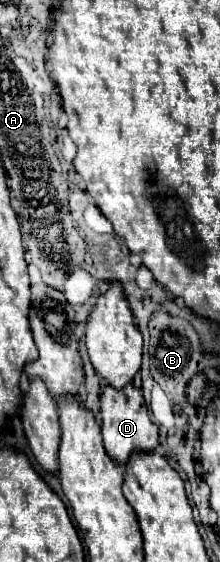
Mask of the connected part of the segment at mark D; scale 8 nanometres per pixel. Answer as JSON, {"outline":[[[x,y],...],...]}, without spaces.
{"outline":[[[134,385],[124,387],[122,391],[114,391],[114,387],[106,387],[102,393],[102,435],[104,435],[104,447],[106,453],[114,459],[118,465],[126,465],[134,451],[154,451],[158,447],[158,427],[150,421],[142,391]]]}

